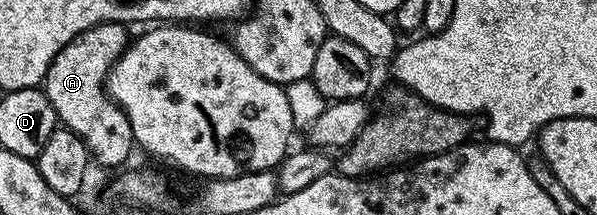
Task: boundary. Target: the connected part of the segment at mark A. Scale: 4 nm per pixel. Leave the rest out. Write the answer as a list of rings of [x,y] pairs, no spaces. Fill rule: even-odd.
[[[107,23],[95,25],[87,33],[81,33],[75,41],[70,41],[54,56],[54,62],[48,67],[44,82],[46,98],[52,103],[59,122],[80,137],[86,145],[86,150],[90,152],[91,158],[102,165],[122,165],[133,155],[134,149],[136,150],[132,123],[128,123],[125,111],[104,88],[104,82],[110,70],[113,69],[114,62],[122,56],[128,45],[126,33],[122,29],[125,28],[121,24]]]

